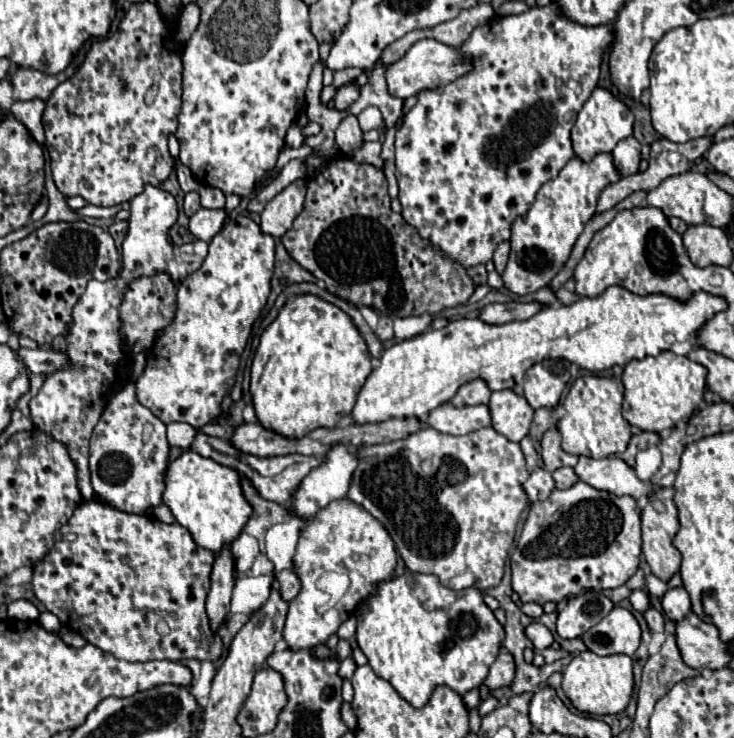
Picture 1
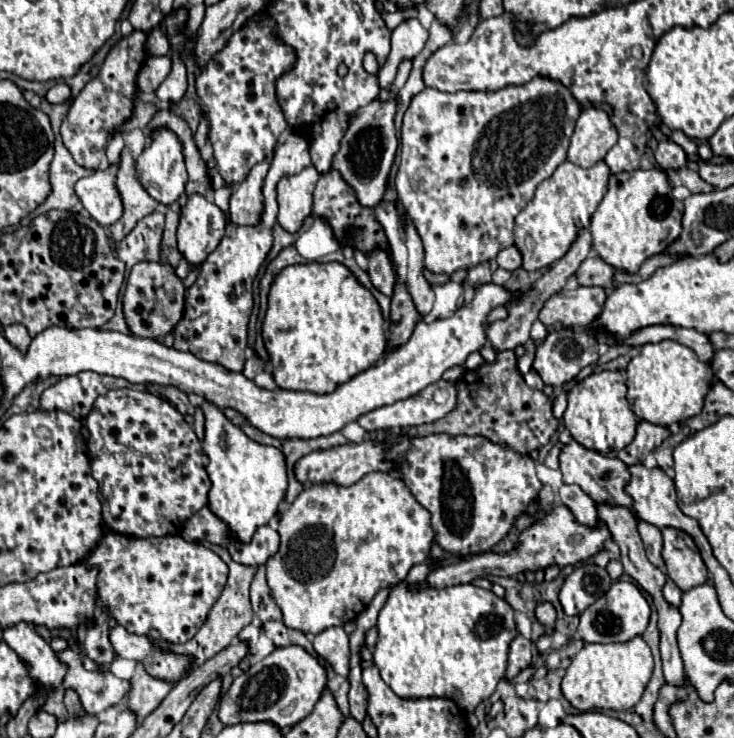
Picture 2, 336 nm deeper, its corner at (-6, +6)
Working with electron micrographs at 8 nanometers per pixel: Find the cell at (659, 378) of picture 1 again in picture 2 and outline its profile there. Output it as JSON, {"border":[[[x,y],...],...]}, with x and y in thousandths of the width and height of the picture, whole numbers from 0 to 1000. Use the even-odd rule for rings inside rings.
{"border":[[[916,461],[899,466],[877,466],[872,480],[866,480],[853,496],[856,507],[856,531],[853,539],[861,550],[861,558],[872,569],[888,575],[910,577],[943,564],[951,564],[959,550],[959,537],[965,531],[965,496],[951,488],[946,474]]]}

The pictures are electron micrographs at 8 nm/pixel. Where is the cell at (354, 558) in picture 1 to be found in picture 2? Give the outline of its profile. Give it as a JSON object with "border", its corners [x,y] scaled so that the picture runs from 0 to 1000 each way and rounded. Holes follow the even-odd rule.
{"border":[[[507,640],[499,642],[493,650],[488,650],[480,659],[458,659],[455,653],[439,653],[439,656],[420,656],[406,675],[395,683],[395,688],[381,699],[381,713],[379,713],[379,724],[381,724],[381,743],[379,748],[365,756],[362,762],[362,783],[365,783],[365,794],[371,799],[371,810],[373,816],[381,821],[384,835],[387,835],[387,846],[392,851],[403,851],[411,856],[422,856],[422,859],[436,859],[444,851],[452,848],[469,848],[474,840],[482,840],[504,816],[507,810],[515,805],[515,799],[526,797],[526,794],[537,794],[542,789],[548,789],[556,780],[556,772],[572,762],[578,762],[586,751],[589,734],[591,734],[591,715],[586,710],[586,694],[572,686],[567,680],[567,675],[561,672],[561,667],[556,664],[556,659],[550,659],[550,650],[537,645],[537,642],[526,642],[526,640]]]}

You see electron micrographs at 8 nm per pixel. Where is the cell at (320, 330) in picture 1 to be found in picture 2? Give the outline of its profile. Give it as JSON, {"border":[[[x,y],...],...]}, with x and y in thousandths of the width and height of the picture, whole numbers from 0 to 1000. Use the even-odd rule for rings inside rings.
{"border":[[[420,355],[420,358],[403,358],[403,360],[390,360],[387,366],[381,366],[381,371],[376,371],[368,396],[365,396],[365,423],[357,439],[357,455],[360,455],[360,466],[362,474],[368,480],[371,488],[371,509],[376,515],[376,520],[381,526],[392,526],[392,528],[420,528],[428,534],[447,534],[452,528],[458,528],[458,523],[474,518],[474,512],[482,512],[485,507],[490,507],[490,501],[501,501],[501,496],[507,496],[507,491],[515,491],[523,482],[526,474],[526,453],[523,453],[523,431],[520,431],[520,420],[518,412],[512,409],[512,404],[507,401],[507,396],[501,390],[496,390],[485,374],[463,355]]]}

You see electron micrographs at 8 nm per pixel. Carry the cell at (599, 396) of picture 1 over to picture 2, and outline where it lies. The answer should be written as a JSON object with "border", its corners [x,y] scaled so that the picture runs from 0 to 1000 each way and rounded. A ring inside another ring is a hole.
{"border":[[[820,501],[809,504],[807,509],[796,512],[793,518],[787,518],[777,534],[774,534],[774,553],[768,558],[768,577],[777,583],[779,593],[801,607],[801,610],[812,610],[817,615],[828,615],[834,610],[847,610],[853,607],[864,588],[866,588],[866,564],[858,556],[858,547],[853,542],[854,524],[850,520],[850,504],[839,501]]]}

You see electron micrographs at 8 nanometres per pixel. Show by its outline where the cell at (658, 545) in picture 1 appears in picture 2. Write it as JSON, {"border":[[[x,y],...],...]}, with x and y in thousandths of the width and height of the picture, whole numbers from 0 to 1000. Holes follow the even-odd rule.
{"border":[[[905,715],[902,726],[902,753],[910,770],[910,783],[918,786],[918,791],[929,802],[937,802],[940,797],[965,789],[965,772],[946,732],[935,721],[926,721],[921,715]]]}

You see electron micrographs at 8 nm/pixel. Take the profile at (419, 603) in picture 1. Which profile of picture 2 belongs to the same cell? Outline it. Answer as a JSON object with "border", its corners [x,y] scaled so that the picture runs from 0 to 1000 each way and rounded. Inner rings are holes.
{"border":[[[583,756],[580,762],[564,767],[564,770],[559,772],[559,778],[553,780],[553,786],[550,786],[548,791],[542,791],[542,794],[531,802],[531,810],[529,810],[529,816],[523,818],[523,824],[518,827],[515,846],[512,846],[512,848],[515,848],[515,873],[512,873],[512,881],[510,881],[510,900],[515,902],[518,916],[523,919],[523,924],[526,924],[545,946],[616,946],[629,962],[646,965],[646,959],[649,959],[659,946],[668,946],[668,943],[673,940],[676,927],[687,919],[689,900],[692,900],[692,875],[695,875],[695,870],[706,862],[703,843],[700,843],[700,827],[698,827],[698,821],[692,821],[689,813],[678,810],[670,799],[659,799],[659,797],[651,797],[651,794],[646,794],[646,791],[624,791],[624,794],[613,794],[613,797],[602,797],[602,799],[580,797],[580,799],[564,802],[564,799],[561,799],[561,791],[580,786],[583,775],[589,772],[589,767],[591,767],[594,762],[597,762],[597,759]]]}

